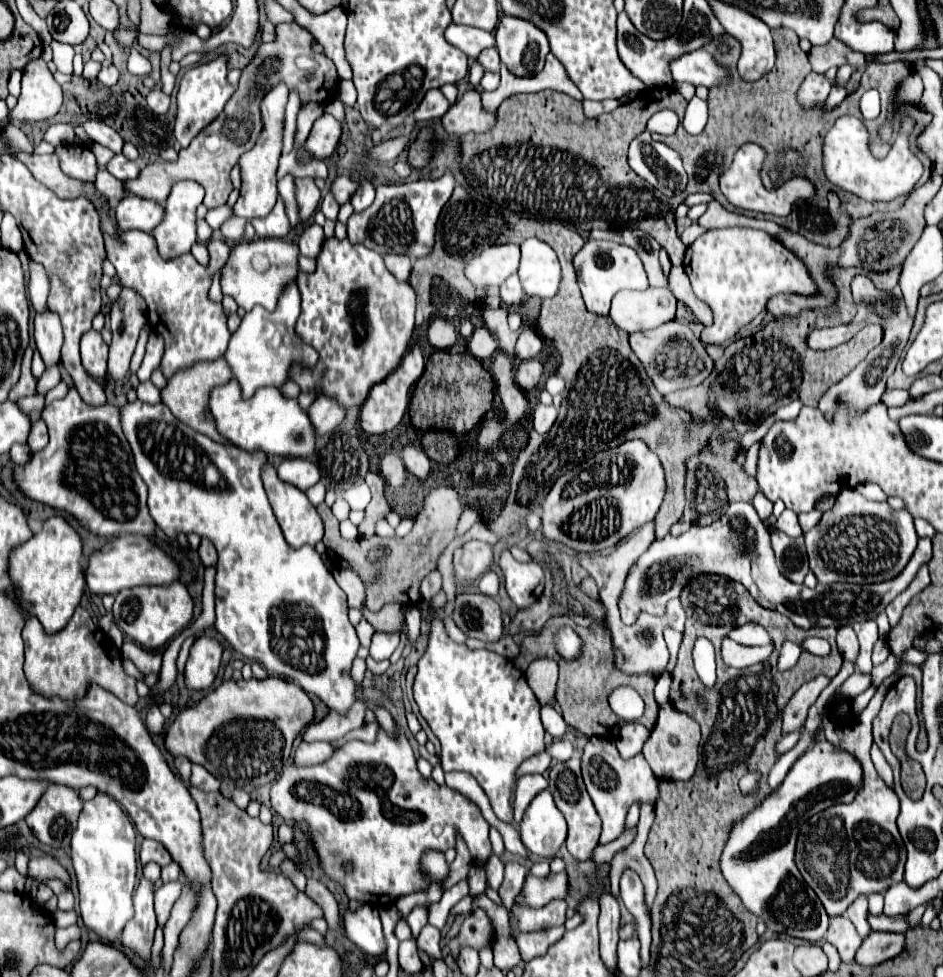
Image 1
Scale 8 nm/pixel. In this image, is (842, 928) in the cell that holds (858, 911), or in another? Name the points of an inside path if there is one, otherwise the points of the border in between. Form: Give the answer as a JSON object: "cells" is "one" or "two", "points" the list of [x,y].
{"cells":"two","points":[[845,915],[853,923],[853,926],[856,928],[856,931],[858,932],[858,935],[860,935],[860,937],[863,940]]}

